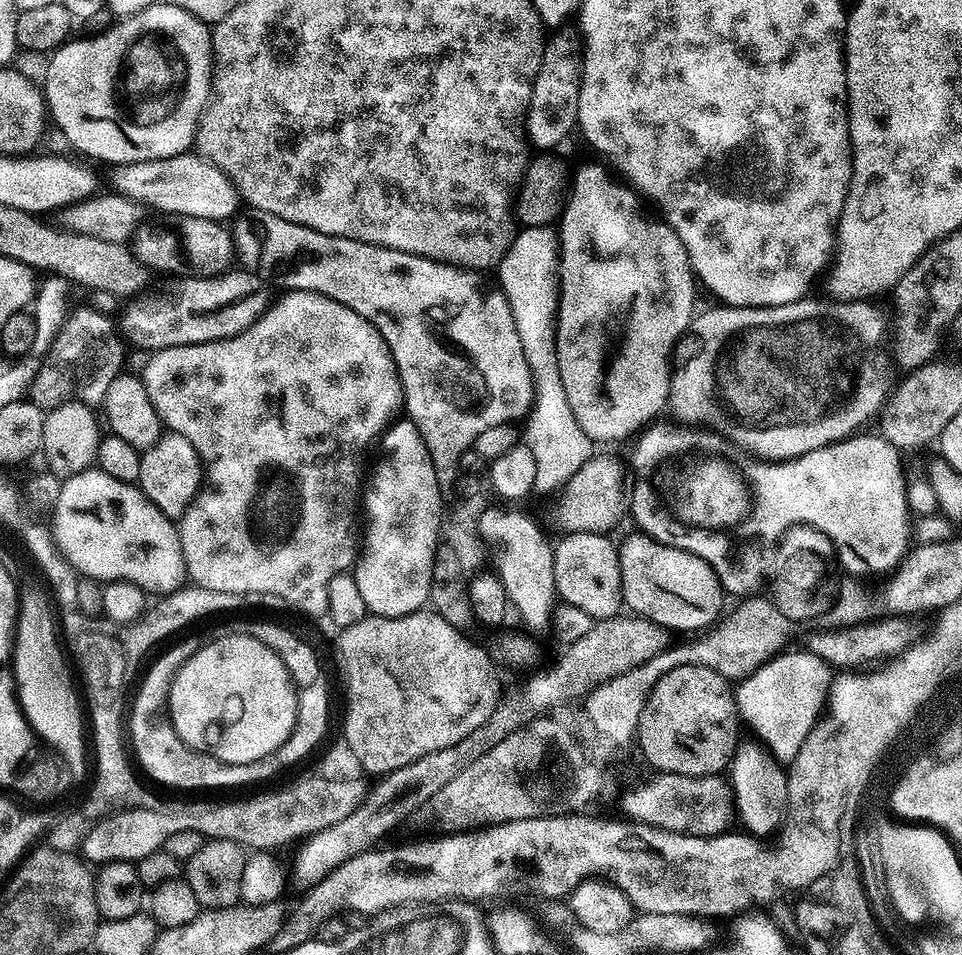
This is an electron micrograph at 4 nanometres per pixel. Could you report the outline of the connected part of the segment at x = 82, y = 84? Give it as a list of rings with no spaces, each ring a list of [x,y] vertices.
[[[153,2],[145,12],[137,16],[130,16],[113,23],[110,28],[101,34],[93,35],[93,40],[79,40],[73,38],[51,53],[48,62],[48,77],[44,81],[44,92],[47,101],[47,111],[56,119],[60,132],[80,152],[93,156],[96,160],[105,160],[108,166],[117,164],[133,164],[147,160],[161,160],[171,156],[185,155],[193,147],[196,138],[196,128],[200,125],[200,118],[208,107],[212,95],[212,33],[209,25],[198,19],[194,14],[174,6],[171,2]]]

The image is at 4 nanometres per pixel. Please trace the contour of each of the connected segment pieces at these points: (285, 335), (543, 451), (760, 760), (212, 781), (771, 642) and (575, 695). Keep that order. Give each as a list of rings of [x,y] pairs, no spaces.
[[[288,290],[283,293],[284,296],[280,301],[273,303],[265,308],[262,315],[250,325],[242,334],[238,334],[234,338],[226,338],[225,340],[215,340],[214,342],[206,342],[205,344],[187,344],[186,346],[178,346],[177,348],[165,348],[163,352],[153,352],[147,357],[148,365],[142,371],[142,379],[146,386],[146,394],[150,394],[150,402],[154,402],[154,410],[158,410],[161,425],[169,432],[177,432],[182,434],[194,446],[194,450],[198,453],[201,461],[206,465],[206,484],[207,487],[197,495],[192,501],[192,505],[184,511],[183,516],[178,520],[178,531],[180,534],[180,545],[182,546],[182,554],[184,555],[184,570],[187,579],[191,581],[197,588],[205,588],[206,590],[222,590],[230,594],[265,593],[276,594],[284,600],[288,608],[297,608],[300,612],[305,612],[308,616],[327,617],[328,614],[328,583],[330,578],[334,578],[340,572],[348,572],[355,565],[358,559],[358,528],[356,532],[356,507],[359,509],[362,504],[362,485],[366,480],[366,472],[364,476],[364,455],[368,452],[368,447],[372,443],[379,441],[387,432],[389,425],[393,423],[401,415],[404,406],[404,391],[402,390],[402,382],[400,375],[396,369],[394,358],[390,354],[390,350],[386,346],[386,342],[382,338],[382,334],[378,334],[378,330],[370,322],[366,322],[366,318],[362,318],[362,314],[358,314],[354,310],[350,310],[350,306],[342,306],[342,302],[334,302],[334,298],[326,298],[317,292],[297,292]]]
[[[546,224],[521,227],[513,235],[512,244],[498,265],[498,288],[508,299],[514,314],[522,354],[526,354],[526,366],[532,375],[532,407],[528,409],[522,428],[522,440],[528,445],[530,454],[534,454],[534,463],[538,466],[538,474],[534,477],[537,493],[555,493],[563,488],[564,483],[594,455],[594,441],[578,426],[574,410],[570,410],[570,402],[566,402],[562,374],[558,374],[556,311],[560,309],[559,250],[560,237],[555,227]]]
[[[737,743],[736,753],[732,755],[730,765],[730,783],[732,794],[736,801],[736,814],[739,823],[744,823],[748,832],[756,836],[768,836],[781,827],[788,807],[788,795],[786,794],[786,782],[788,773],[763,743],[756,744]]]
[[[184,640],[164,652],[152,664],[152,669],[144,676],[140,689],[136,692],[136,701],[132,704],[132,736],[130,732],[130,748],[134,760],[144,767],[144,772],[152,780],[165,784],[168,788],[214,788],[224,790],[223,762],[206,752],[198,752],[191,748],[174,730],[168,714],[168,691],[172,689],[172,680],[176,672],[183,667],[190,656],[196,653],[197,645]]]
[[[771,599],[764,600],[744,600],[730,616],[725,615],[718,620],[714,627],[703,631],[699,636],[688,638],[680,646],[680,657],[678,662],[682,665],[703,666],[706,669],[714,670],[718,674],[729,680],[729,682],[739,682],[758,671],[761,666],[780,655],[789,647],[792,635],[798,630],[798,624],[786,618],[781,611],[772,604]]]
[[[617,614],[609,620],[595,621],[590,634],[585,634],[583,638],[578,638],[578,642],[563,649],[564,653],[557,658],[553,668],[536,673],[521,688],[512,688],[505,696],[503,693],[494,714],[490,714],[490,718],[486,718],[486,722],[482,722],[478,730],[466,734],[462,742],[446,746],[446,750],[426,754],[410,762],[410,766],[402,766],[377,779],[376,785],[367,789],[364,801],[354,810],[354,814],[342,818],[342,822],[334,826],[326,826],[326,830],[303,841],[295,849],[297,852],[292,860],[292,868],[290,864],[291,887],[293,884],[299,890],[313,888],[350,858],[375,849],[391,828],[398,827],[403,820],[405,823],[421,804],[438,794],[438,790],[442,790],[442,786],[446,786],[450,778],[470,766],[470,762],[478,762],[478,758],[490,754],[490,750],[494,750],[494,746],[498,746],[498,742],[502,742],[506,734],[514,734],[514,730],[523,728],[536,717],[587,697],[592,689],[618,678],[618,674],[626,674],[626,670],[643,669],[647,660],[654,659],[667,646],[668,636],[670,637],[669,629],[635,614]]]

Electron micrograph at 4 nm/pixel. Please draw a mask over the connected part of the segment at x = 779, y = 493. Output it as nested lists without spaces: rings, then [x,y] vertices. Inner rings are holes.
[[[853,434],[847,440],[827,444],[795,460],[786,460],[788,468],[782,467],[780,462],[768,462],[764,488],[760,488],[760,500],[768,500],[768,508],[776,508],[772,516],[780,516],[780,520],[794,520],[800,526],[800,476],[824,476],[824,480],[812,480],[812,484],[808,484],[808,512],[804,512],[804,516],[808,516],[808,522],[816,520],[817,533],[825,532],[829,541],[840,540],[838,548],[844,548],[843,560],[848,560],[852,568],[870,568],[874,574],[886,574],[895,569],[898,558],[910,548],[906,475],[900,465],[901,449],[895,448],[879,434],[864,435]]]

